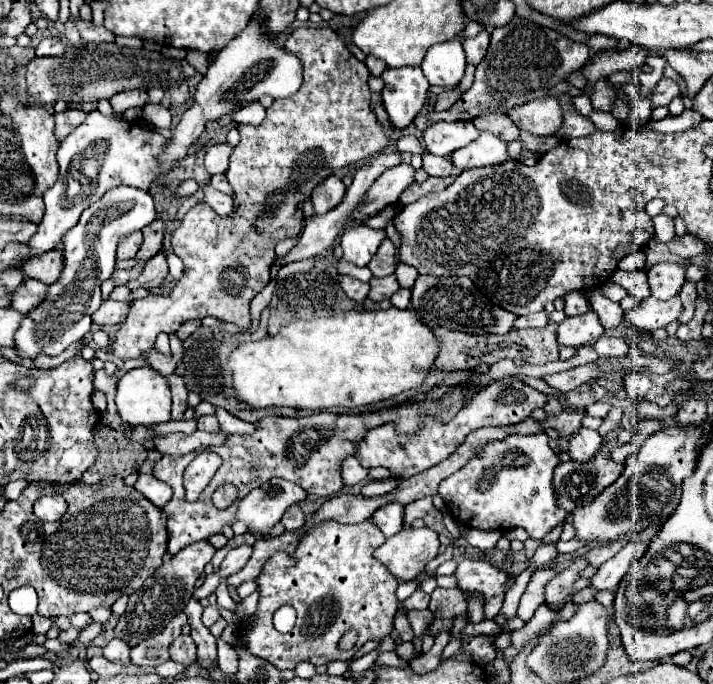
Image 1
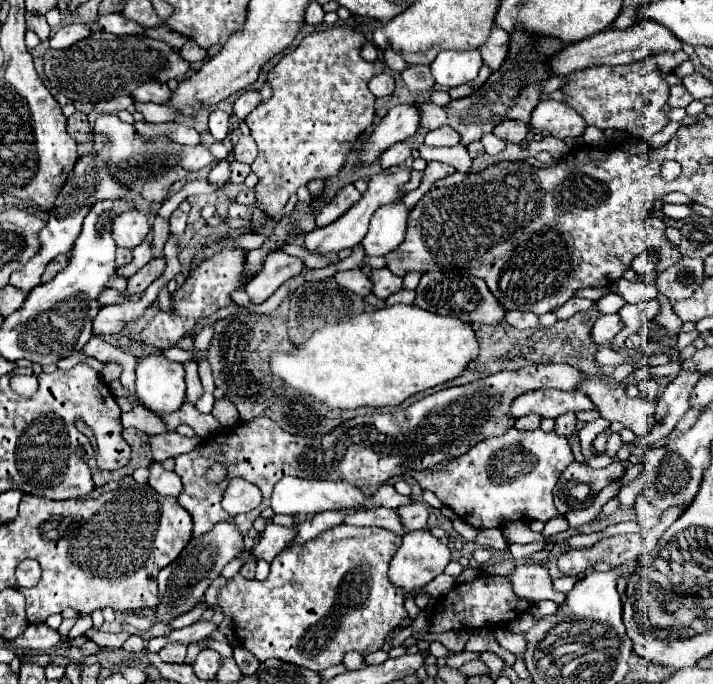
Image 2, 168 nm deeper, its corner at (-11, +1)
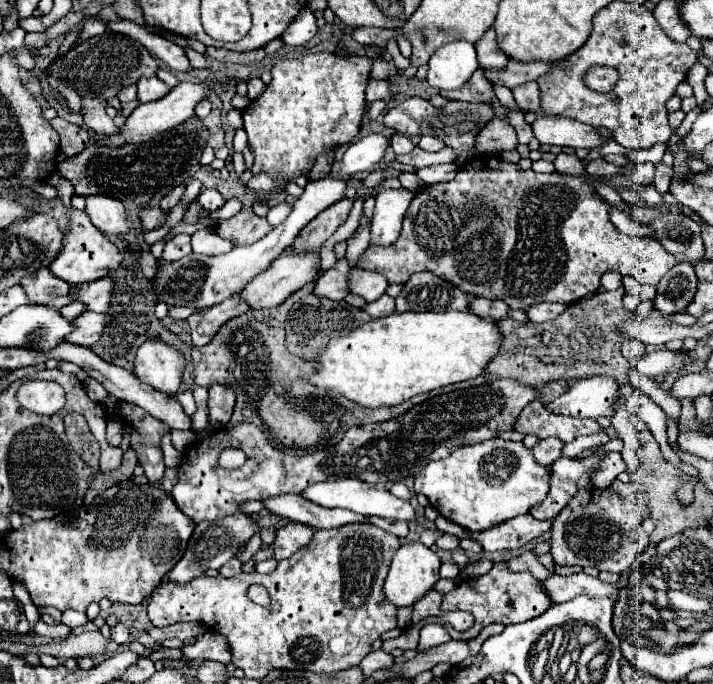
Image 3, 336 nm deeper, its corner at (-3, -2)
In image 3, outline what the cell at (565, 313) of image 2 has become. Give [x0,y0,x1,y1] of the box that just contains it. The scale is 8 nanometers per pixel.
[527,304,567,322]

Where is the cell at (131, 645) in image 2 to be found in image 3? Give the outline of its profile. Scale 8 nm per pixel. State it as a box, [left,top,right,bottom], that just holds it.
[111,624,131,646]

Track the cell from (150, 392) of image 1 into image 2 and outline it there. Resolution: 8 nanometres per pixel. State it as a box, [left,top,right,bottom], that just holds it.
[137,353,185,413]

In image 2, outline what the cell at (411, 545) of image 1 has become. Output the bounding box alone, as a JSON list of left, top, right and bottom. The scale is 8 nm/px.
[389,529,451,591]

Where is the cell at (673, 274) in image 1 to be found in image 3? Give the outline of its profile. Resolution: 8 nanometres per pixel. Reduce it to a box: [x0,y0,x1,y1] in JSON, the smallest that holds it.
[655,262,697,316]

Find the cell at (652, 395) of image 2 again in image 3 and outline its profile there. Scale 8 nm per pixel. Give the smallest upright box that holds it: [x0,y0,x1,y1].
[627,390,679,462]

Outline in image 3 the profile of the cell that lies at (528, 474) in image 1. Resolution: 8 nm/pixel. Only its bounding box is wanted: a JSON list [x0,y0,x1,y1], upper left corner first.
[415,438,551,532]

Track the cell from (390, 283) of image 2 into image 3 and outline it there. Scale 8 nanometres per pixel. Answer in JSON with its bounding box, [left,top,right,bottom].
[349,268,387,302]

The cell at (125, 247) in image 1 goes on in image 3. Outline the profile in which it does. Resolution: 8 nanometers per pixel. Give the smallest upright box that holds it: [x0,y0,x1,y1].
[85,196,129,236]

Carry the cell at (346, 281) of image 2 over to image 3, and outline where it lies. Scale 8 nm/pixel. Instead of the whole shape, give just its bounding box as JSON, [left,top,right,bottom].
[315,258,351,300]

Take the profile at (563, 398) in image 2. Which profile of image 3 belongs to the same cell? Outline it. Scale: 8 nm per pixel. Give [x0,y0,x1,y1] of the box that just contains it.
[547,376,619,418]

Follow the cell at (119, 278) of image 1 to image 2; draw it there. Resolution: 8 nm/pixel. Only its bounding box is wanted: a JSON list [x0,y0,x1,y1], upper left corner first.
[151,215,169,257]

